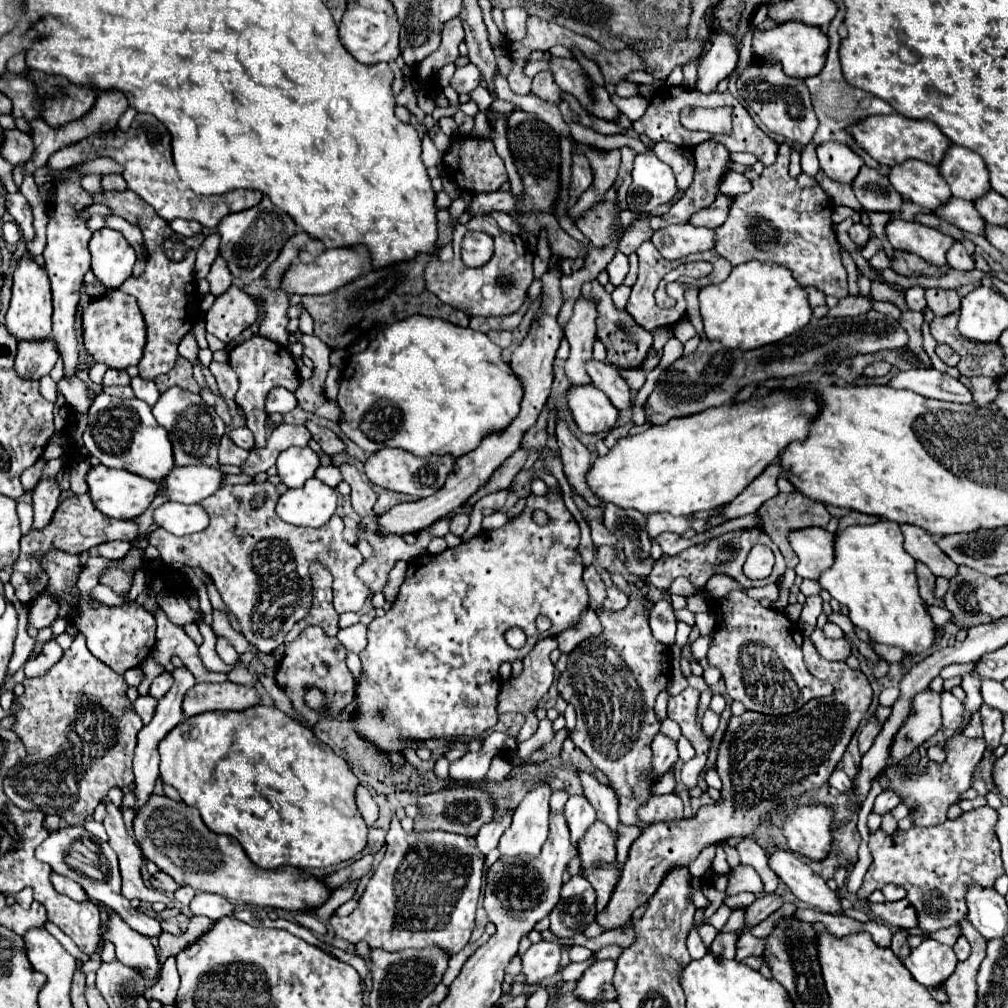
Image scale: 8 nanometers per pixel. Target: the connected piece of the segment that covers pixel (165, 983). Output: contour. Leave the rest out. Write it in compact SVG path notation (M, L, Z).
M175 955L167 957L163 963L163 977L161 977L161 985L147 989L145 991L145 998L148 1001L157 999L163 1005L173 1004L179 991L179 973L177 973L177 959Z

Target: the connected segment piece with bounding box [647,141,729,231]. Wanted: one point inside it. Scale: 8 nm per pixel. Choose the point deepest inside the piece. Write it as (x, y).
(711, 158)

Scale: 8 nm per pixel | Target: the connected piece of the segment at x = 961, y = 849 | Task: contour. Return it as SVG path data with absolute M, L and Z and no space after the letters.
M985 805L933 829L915 827L893 835L885 835L881 829L871 831L869 849L873 863L863 879L861 889L857 891L857 897L867 899L871 891L883 889L887 883L895 883L907 891L907 899L917 911L923 939L927 939L929 933L957 925L967 917L967 885L981 885L991 889L997 877L1003 875L1001 845L995 835L995 825L997 811Z

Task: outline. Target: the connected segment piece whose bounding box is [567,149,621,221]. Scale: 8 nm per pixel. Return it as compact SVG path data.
M587 151L587 159L591 163L591 169L595 173L595 181L591 185L589 191L585 191L585 197L581 197L581 201L577 201L569 211L569 219L577 219L581 215L585 215L585 211L589 211L591 207L595 207L597 203L603 203L605 193L613 187L615 179L617 179L617 171L619 171L619 151L607 151L605 155L599 155L595 151Z

